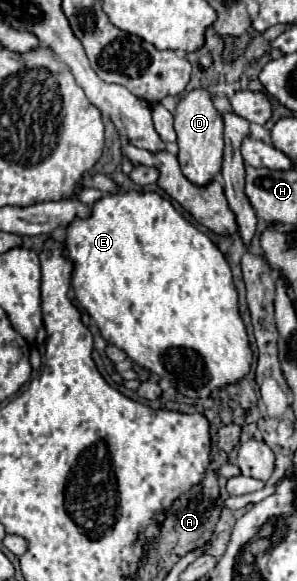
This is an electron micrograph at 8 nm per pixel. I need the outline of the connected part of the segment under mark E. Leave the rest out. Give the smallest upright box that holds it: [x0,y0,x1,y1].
[67,192,253,398]

